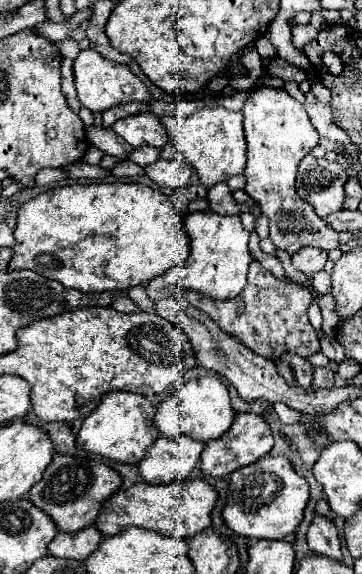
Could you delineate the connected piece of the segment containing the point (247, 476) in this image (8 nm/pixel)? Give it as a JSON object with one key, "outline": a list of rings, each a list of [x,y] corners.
{"outline":[[[262,457],[256,463],[234,471],[228,477],[228,497],[222,509],[226,527],[236,537],[248,539],[284,539],[292,535],[302,521],[304,507],[310,499],[308,483],[292,469],[286,457]]]}

